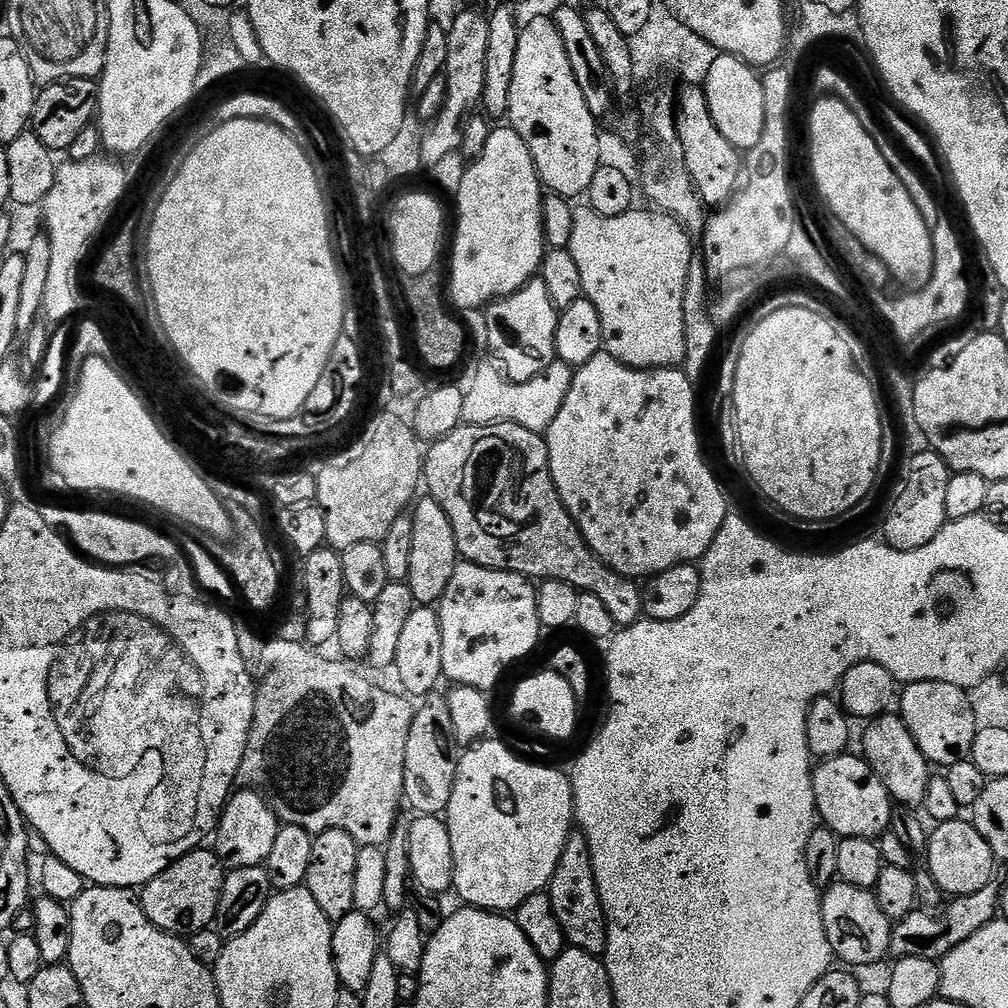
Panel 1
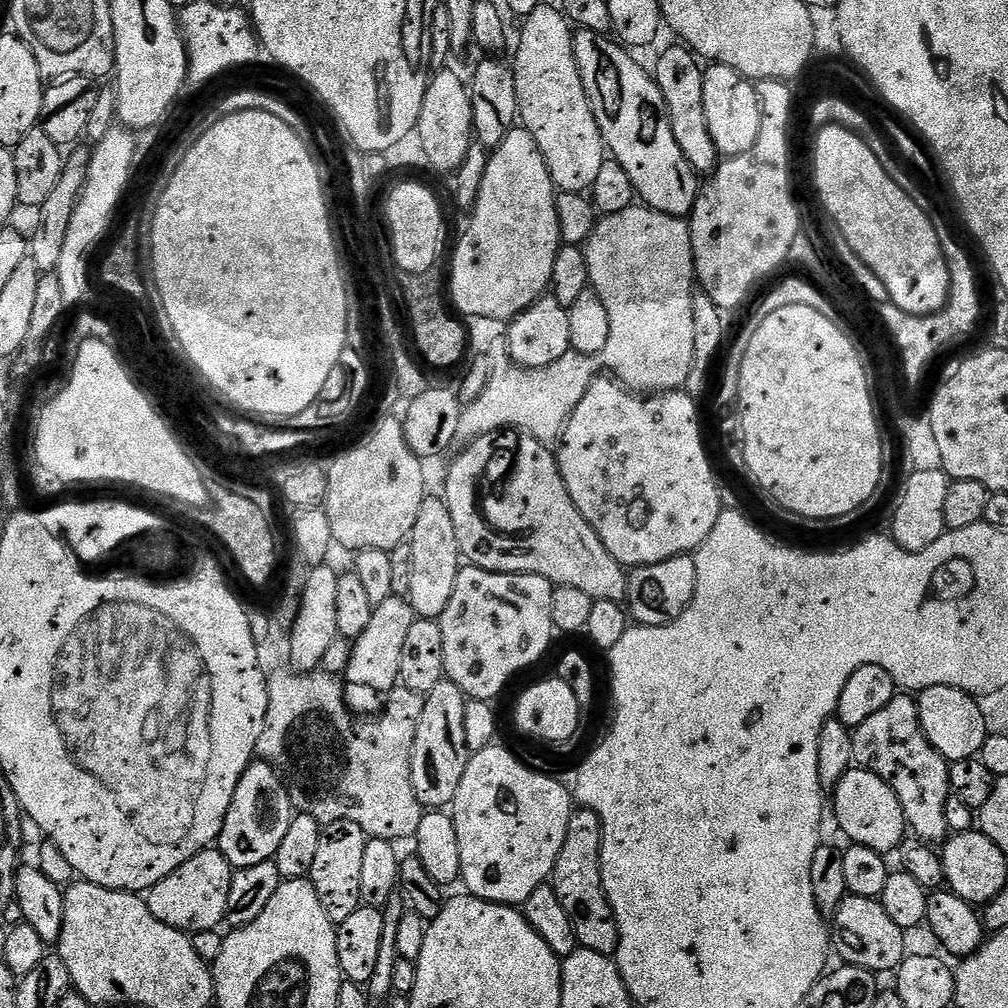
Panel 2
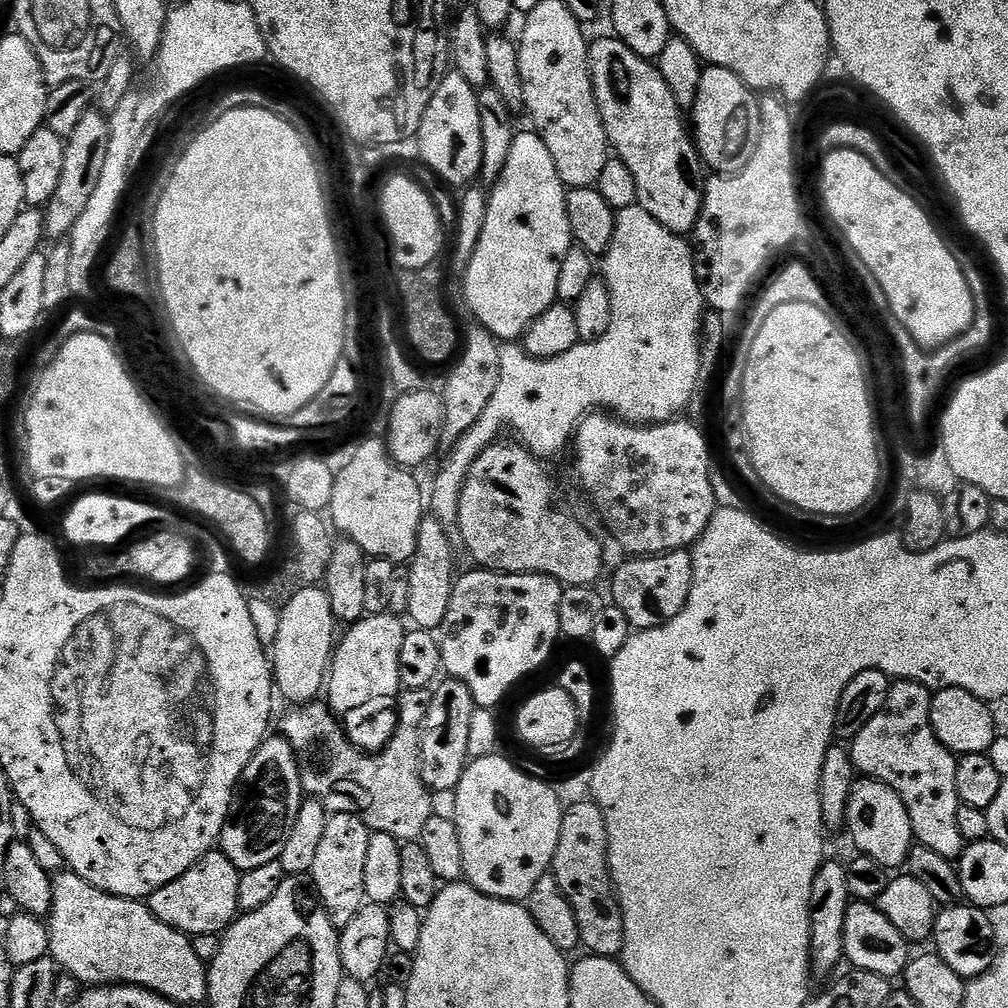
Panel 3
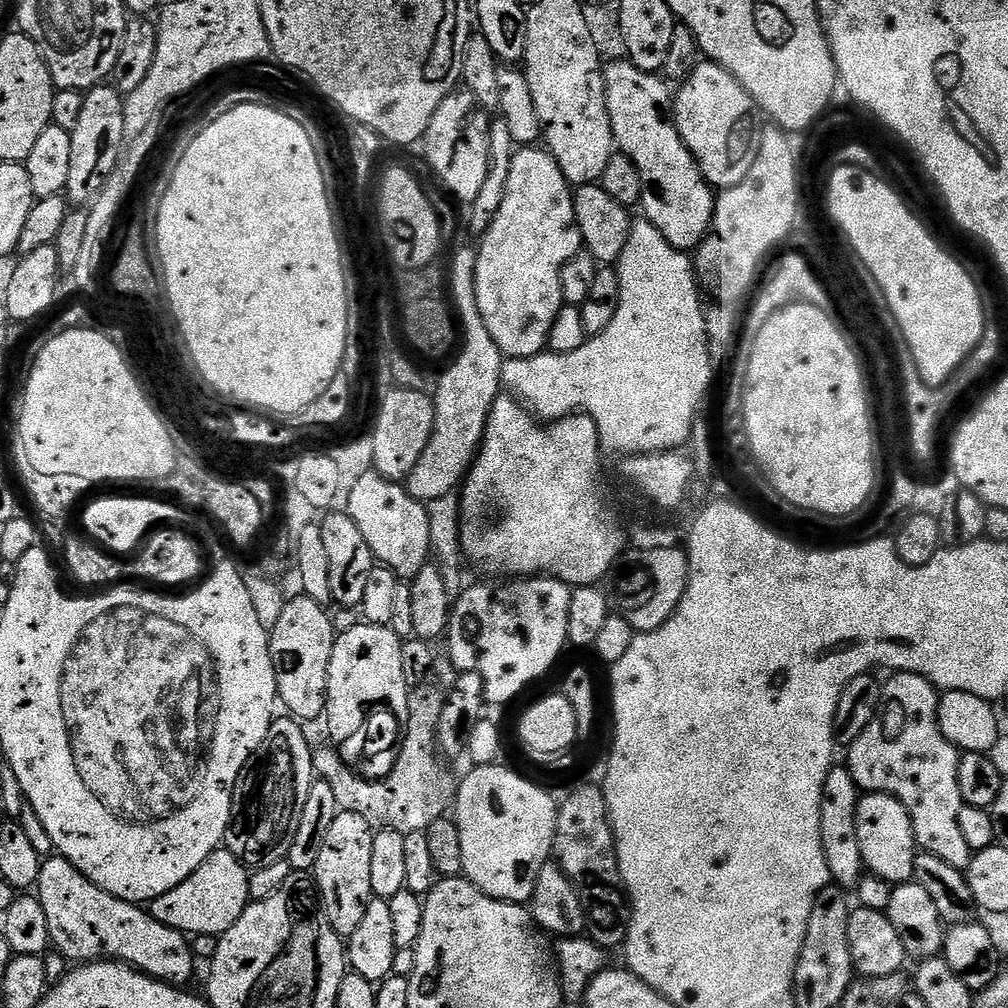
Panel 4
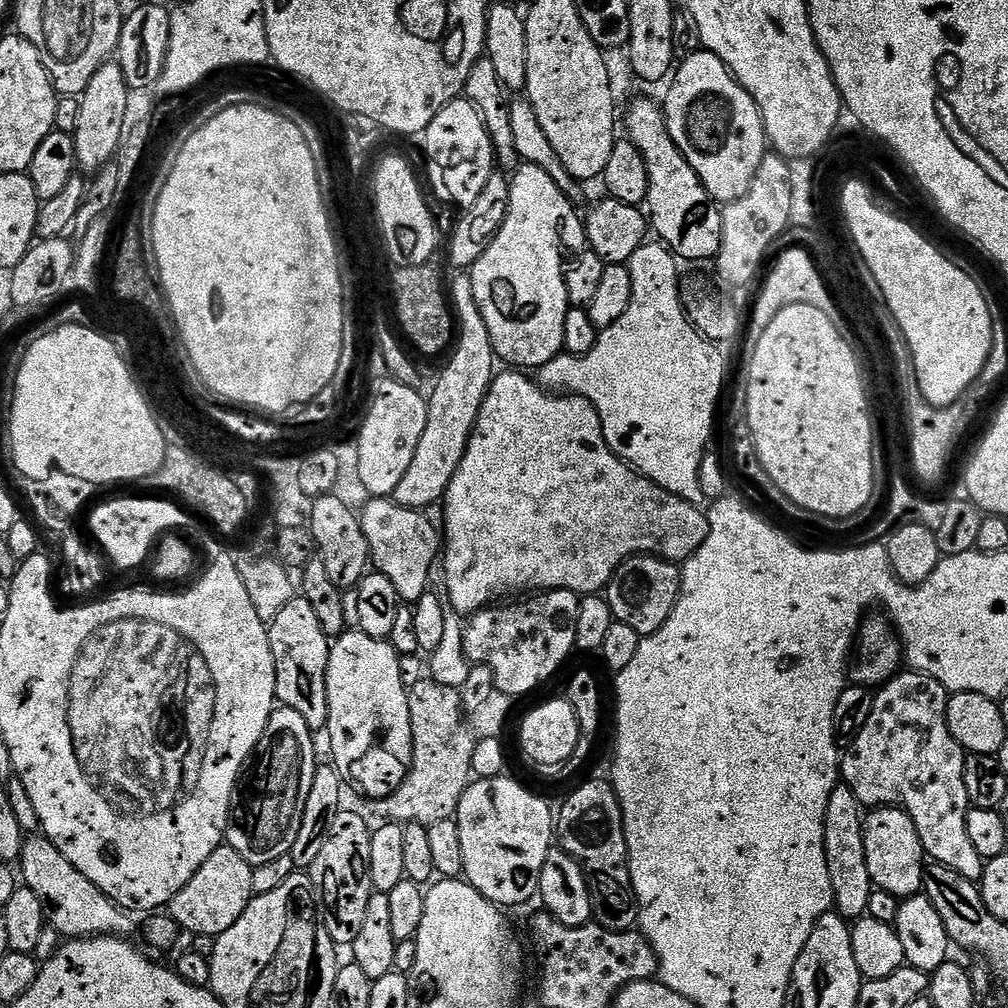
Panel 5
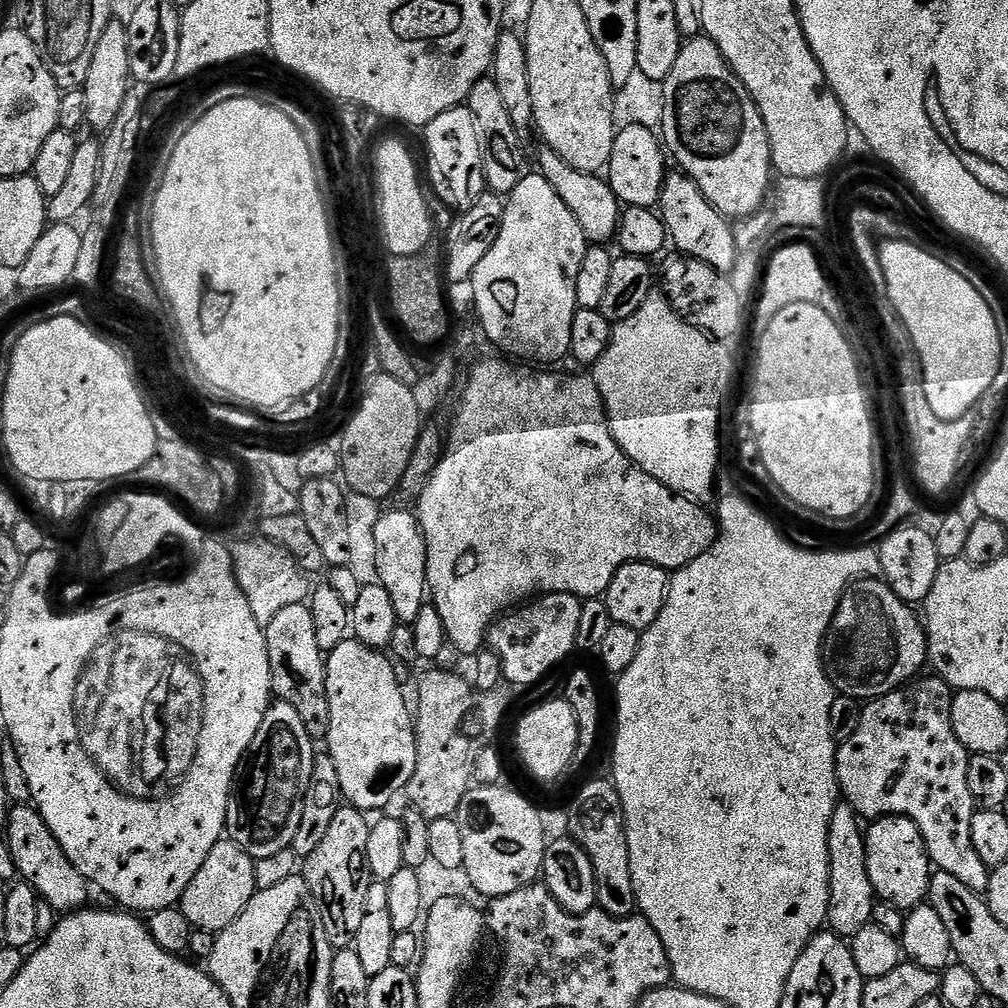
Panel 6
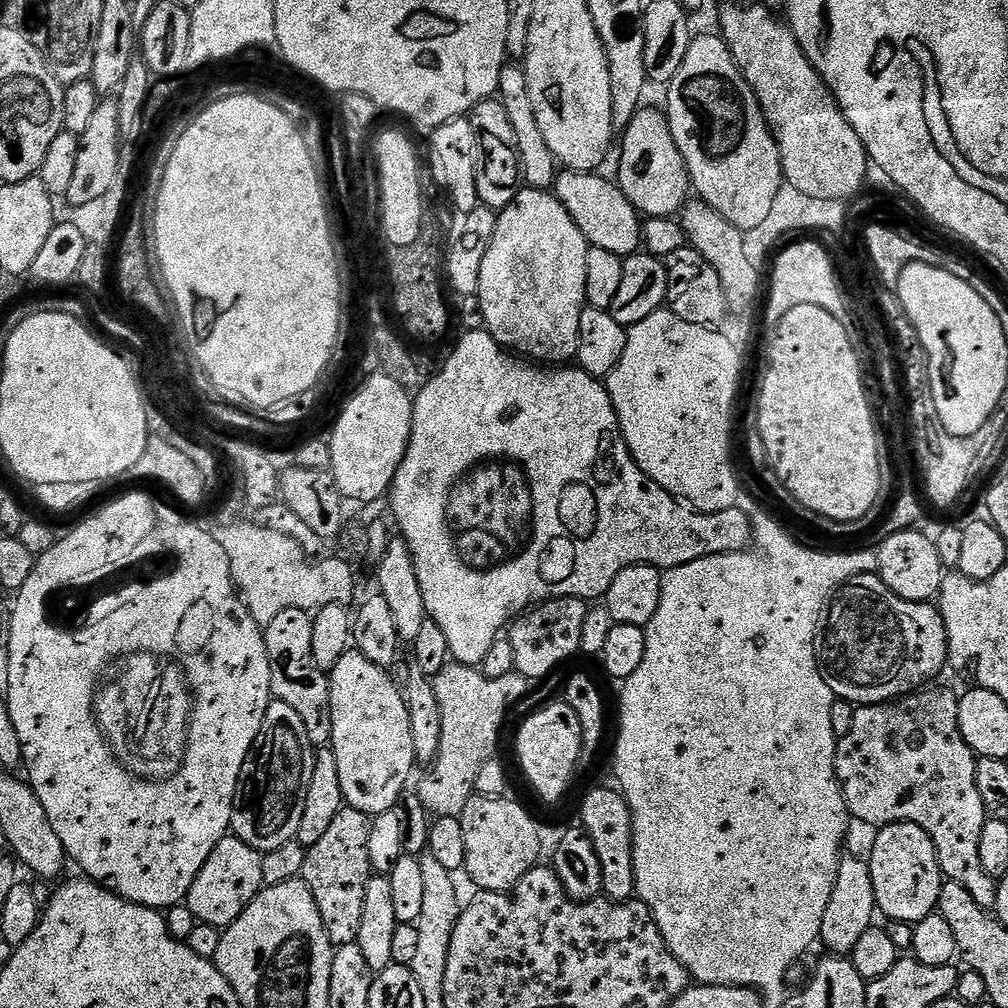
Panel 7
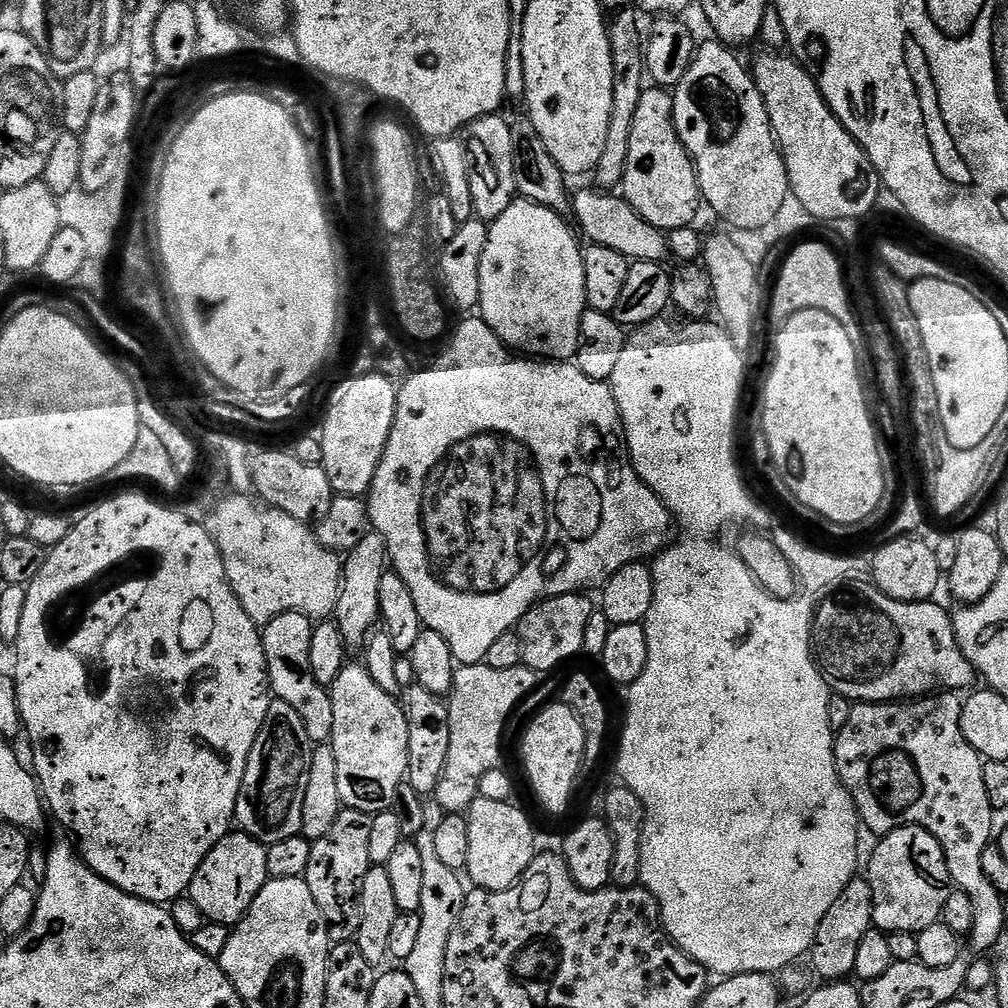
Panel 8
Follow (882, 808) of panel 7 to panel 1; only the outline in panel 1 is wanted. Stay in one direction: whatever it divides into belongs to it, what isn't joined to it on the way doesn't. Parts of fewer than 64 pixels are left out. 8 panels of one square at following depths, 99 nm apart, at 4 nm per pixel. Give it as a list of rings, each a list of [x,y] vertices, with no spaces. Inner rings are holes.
[[[885,714],[877,716],[867,725],[864,732],[862,755],[869,766],[882,778],[886,790],[893,801],[900,806],[920,806],[926,798],[926,786],[931,782],[934,772],[928,759],[918,750],[918,742],[906,730],[906,722],[899,715]]]

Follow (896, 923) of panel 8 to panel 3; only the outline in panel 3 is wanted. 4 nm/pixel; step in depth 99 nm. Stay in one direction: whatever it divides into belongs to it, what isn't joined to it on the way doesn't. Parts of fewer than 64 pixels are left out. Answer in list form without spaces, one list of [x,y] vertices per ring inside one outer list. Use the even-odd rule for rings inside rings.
[[[857,779],[848,799],[844,823],[859,855],[874,858],[874,862],[889,870],[900,870],[907,865],[908,855],[914,846],[912,823],[902,798],[898,798],[890,786],[877,780]]]

